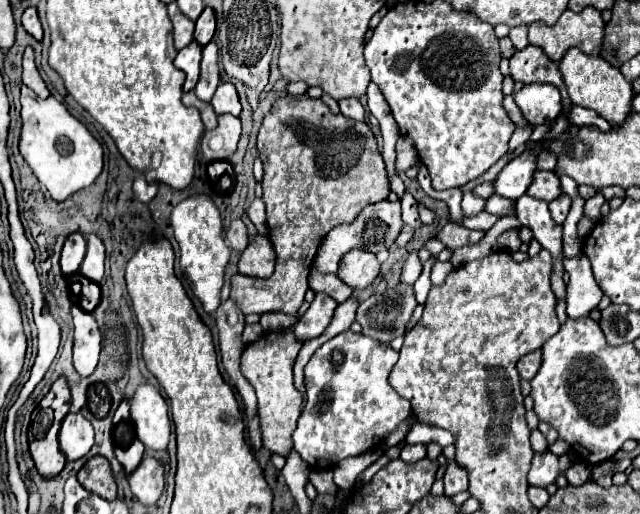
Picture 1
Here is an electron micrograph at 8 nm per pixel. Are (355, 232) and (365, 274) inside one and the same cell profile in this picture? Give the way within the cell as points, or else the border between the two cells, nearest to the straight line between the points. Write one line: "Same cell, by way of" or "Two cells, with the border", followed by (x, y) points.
Two cells, with the border (337, 273), (343, 256), (355, 248), (368, 250), (376, 254)

